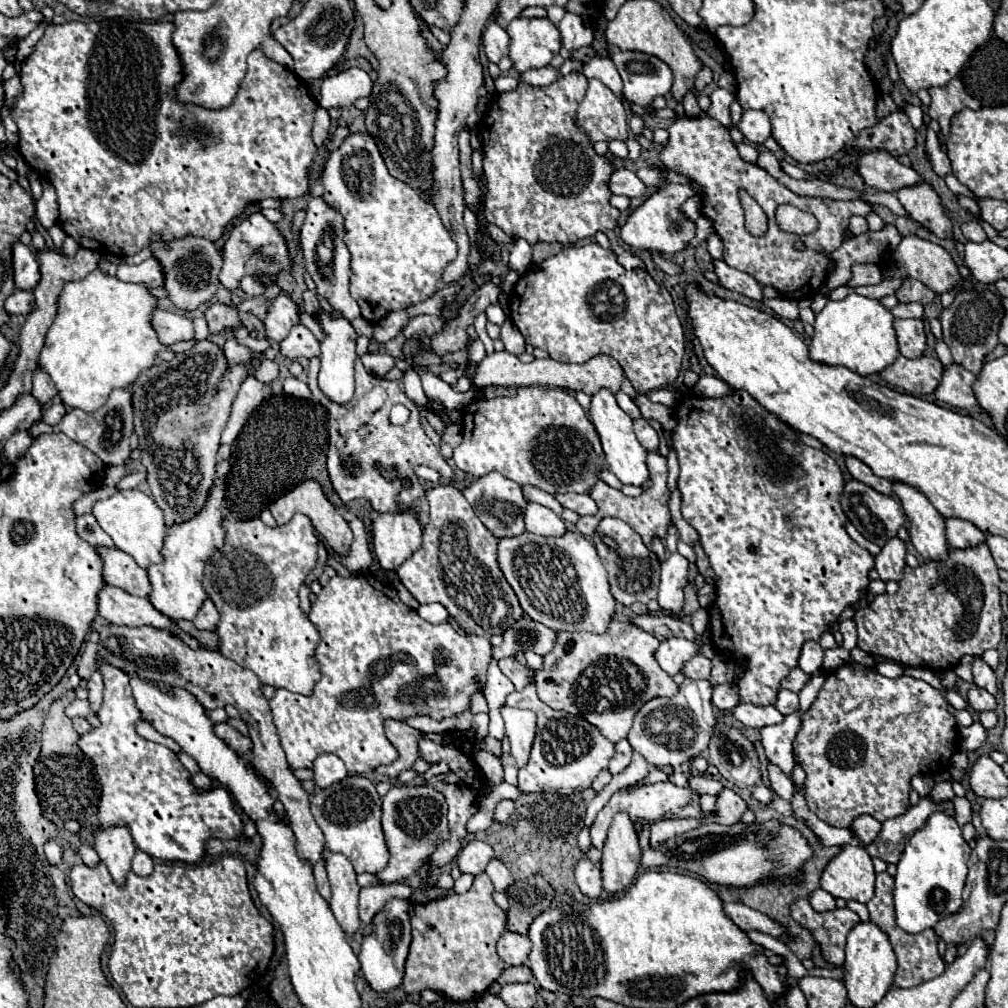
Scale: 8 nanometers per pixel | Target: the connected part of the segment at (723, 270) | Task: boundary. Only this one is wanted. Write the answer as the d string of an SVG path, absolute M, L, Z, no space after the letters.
M711 259L713 263L713 271L719 277L719 283L735 293L741 293L745 297L757 297L759 301L763 299L763 289L759 287L759 283L755 283L755 279L751 279L751 275L737 271L733 267L729 267L725 261L721 259Z

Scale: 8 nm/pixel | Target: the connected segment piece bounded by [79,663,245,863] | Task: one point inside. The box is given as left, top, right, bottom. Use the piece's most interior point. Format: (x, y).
(144, 787)

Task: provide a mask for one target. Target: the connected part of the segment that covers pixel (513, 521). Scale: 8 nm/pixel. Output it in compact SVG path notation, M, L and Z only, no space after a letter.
M489 473L481 479L477 479L475 483L471 483L467 489L463 489L465 499L469 501L469 505L475 509L477 517L481 519L481 523L495 535L495 537L515 537L525 533L525 523L523 523L523 513L527 509L527 501L523 497L521 487L499 475L499 473Z

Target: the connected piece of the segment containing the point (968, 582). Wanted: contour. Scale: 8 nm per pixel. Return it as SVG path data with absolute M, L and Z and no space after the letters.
M985 543L975 549L951 549L951 555L943 563L923 563L919 567L905 567L905 575L899 581L899 591L891 597L887 593L877 595L871 603L857 607L853 621L859 633L859 647L871 655L897 661L899 665L923 667L923 669L949 669L959 663L963 655L979 657L987 649L997 649L1001 629L1001 605L999 605L999 575L991 551Z

